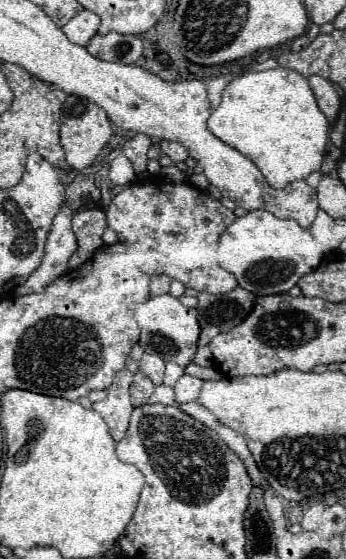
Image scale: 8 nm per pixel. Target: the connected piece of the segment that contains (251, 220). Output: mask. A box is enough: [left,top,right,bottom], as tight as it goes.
[219,209,321,297]

